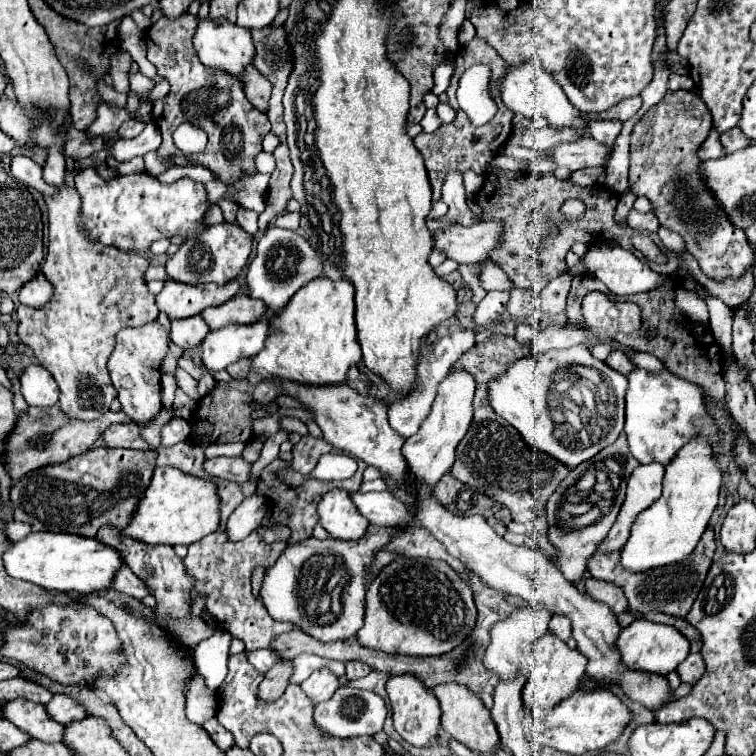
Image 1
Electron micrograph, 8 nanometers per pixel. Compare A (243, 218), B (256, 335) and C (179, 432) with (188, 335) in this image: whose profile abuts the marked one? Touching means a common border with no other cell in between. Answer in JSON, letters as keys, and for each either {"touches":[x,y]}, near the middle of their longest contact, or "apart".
{"A":"apart","B":{"touches":[203,338]},"C":"apart"}

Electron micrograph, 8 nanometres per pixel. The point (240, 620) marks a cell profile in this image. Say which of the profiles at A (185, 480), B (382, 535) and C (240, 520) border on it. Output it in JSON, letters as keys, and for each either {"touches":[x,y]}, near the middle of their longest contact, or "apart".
{"A":{"touches":[203,537]},"B":{"touches":[271,616]},"C":{"touches":[236,541]}}

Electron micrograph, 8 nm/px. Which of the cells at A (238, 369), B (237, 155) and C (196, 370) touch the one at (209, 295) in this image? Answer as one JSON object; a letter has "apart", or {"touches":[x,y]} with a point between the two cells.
{"A":"apart","B":"apart","C":"apart"}

